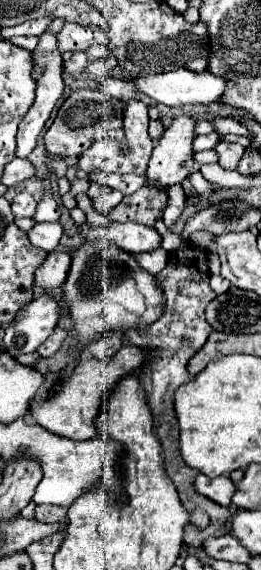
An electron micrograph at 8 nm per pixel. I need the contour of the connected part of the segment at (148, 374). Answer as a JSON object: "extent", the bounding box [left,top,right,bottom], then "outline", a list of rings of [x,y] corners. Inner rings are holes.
{"extent":[122,246,230,548],"outline":[[[190,246],[186,250],[170,254],[170,262],[162,270],[162,274],[158,274],[158,280],[166,294],[166,314],[160,320],[156,320],[150,328],[128,330],[122,336],[124,346],[140,346],[140,348],[152,350],[152,360],[138,372],[138,378],[140,378],[140,384],[144,386],[146,400],[152,410],[154,432],[162,444],[166,474],[174,482],[180,502],[186,510],[204,510],[210,516],[210,524],[206,528],[198,528],[194,524],[188,524],[184,528],[184,544],[194,546],[194,548],[202,548],[202,542],[206,538],[222,536],[224,524],[230,518],[230,508],[218,506],[216,502],[210,502],[210,498],[202,498],[202,494],[198,494],[194,490],[194,478],[200,472],[186,466],[186,462],[182,462],[182,456],[178,450],[178,418],[174,414],[174,390],[178,390],[178,386],[194,380],[194,376],[186,368],[188,360],[206,344],[208,334],[212,332],[210,324],[204,318],[204,310],[206,310],[208,302],[212,298],[216,298],[216,294],[208,286],[208,276],[210,276],[208,254],[204,250]]]}

